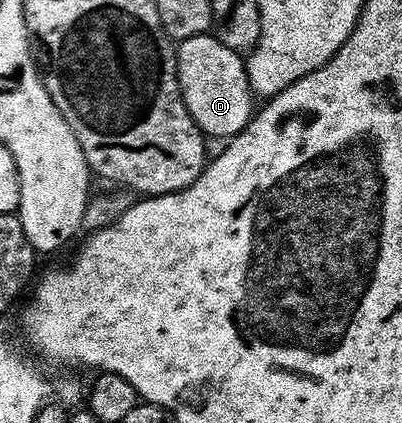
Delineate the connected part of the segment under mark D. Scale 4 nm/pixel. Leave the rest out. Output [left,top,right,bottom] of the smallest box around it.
[176,34,256,142]

